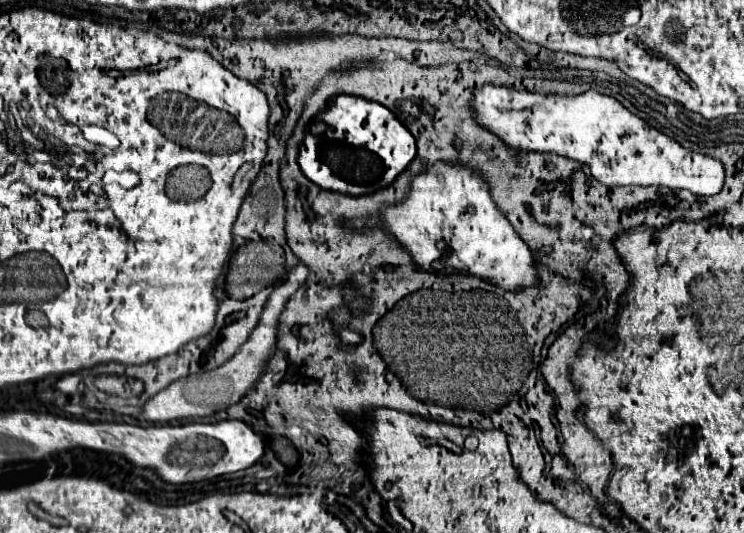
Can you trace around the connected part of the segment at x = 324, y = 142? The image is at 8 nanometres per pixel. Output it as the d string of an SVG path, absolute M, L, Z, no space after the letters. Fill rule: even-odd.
M338 94L306 128L298 164L306 178L326 190L360 196L386 188L416 156L416 140L388 108L362 96Z

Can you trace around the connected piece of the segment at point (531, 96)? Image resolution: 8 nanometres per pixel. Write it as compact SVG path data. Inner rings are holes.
M486 84L478 92L474 92L470 100L470 110L474 110L474 120L478 120L480 126L488 128L488 132L494 132L514 154L552 152L564 158L572 158L584 166L590 166L592 176L596 176L598 182L604 184L684 188L698 196L714 196L724 186L724 164L718 158L682 148L676 140L668 138L656 128L650 128L644 120L630 114L618 100L604 96L596 90L562 96L562 94L538 94L538 92L516 90L508 86Z

